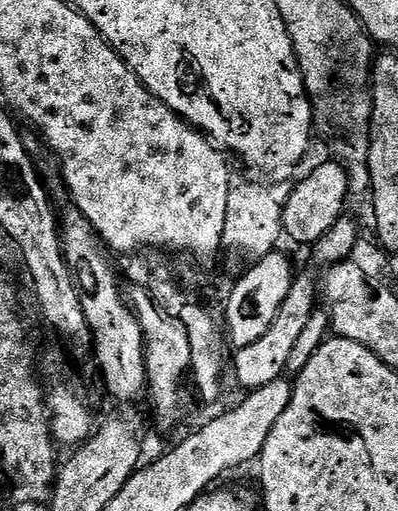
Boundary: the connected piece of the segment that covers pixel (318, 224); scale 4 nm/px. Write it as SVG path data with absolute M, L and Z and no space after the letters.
M341 161L320 163L307 178L293 183L283 209L283 235L306 248L313 247L314 243L323 238L347 213L349 197L349 174Z

